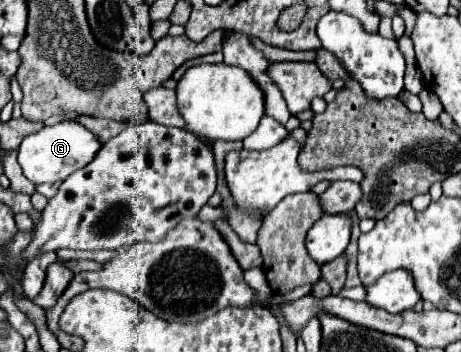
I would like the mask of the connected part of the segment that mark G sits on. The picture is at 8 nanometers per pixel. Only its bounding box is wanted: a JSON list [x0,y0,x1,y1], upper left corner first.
[19,122,99,184]

